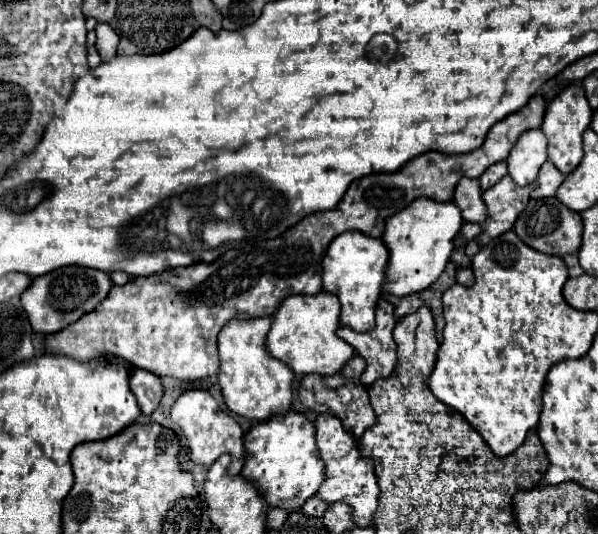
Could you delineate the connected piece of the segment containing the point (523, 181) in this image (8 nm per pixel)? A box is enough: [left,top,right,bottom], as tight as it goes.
[508,129,548,185]

